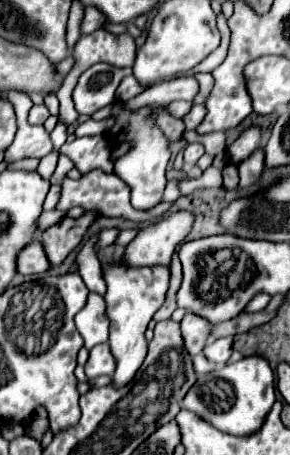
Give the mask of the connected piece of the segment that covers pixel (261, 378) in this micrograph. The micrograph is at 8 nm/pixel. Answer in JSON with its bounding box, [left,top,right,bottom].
[180,357,274,437]

